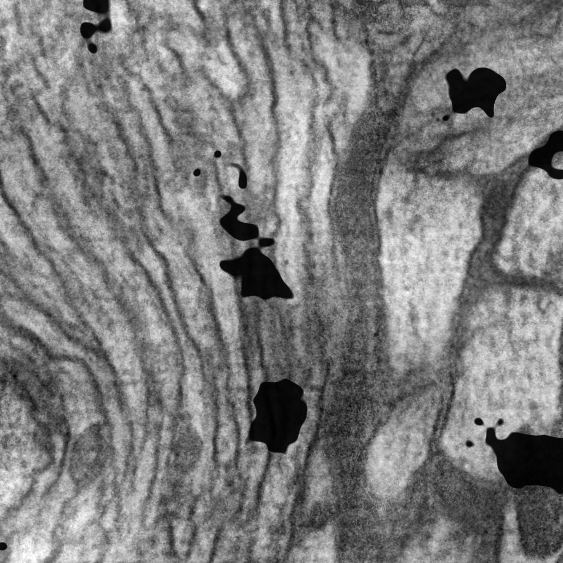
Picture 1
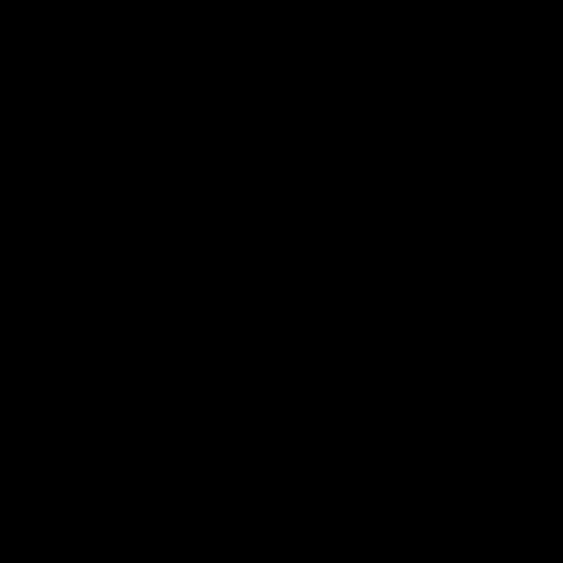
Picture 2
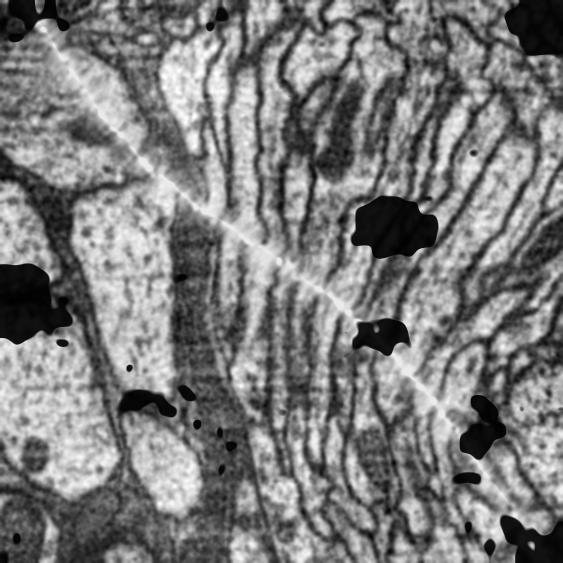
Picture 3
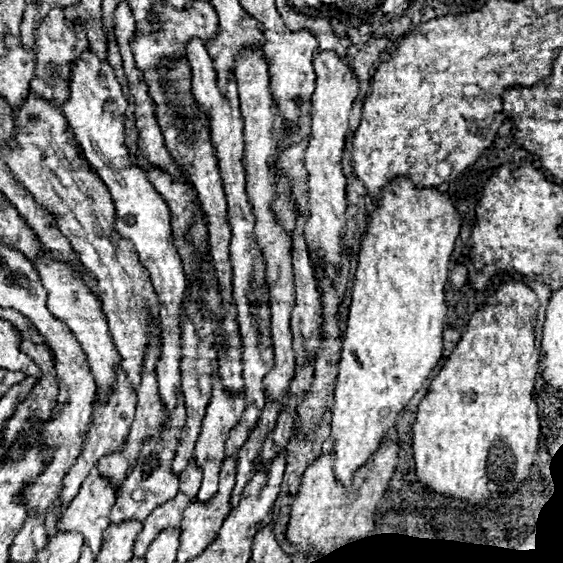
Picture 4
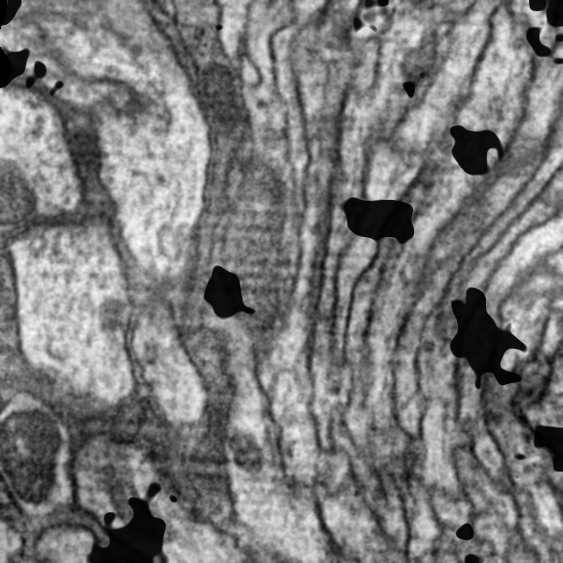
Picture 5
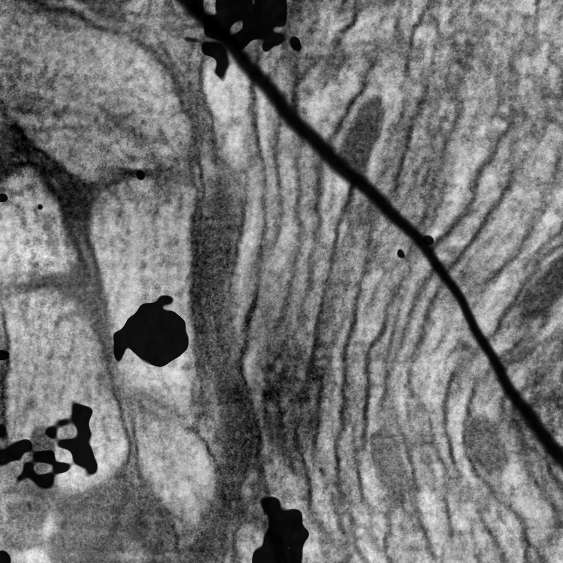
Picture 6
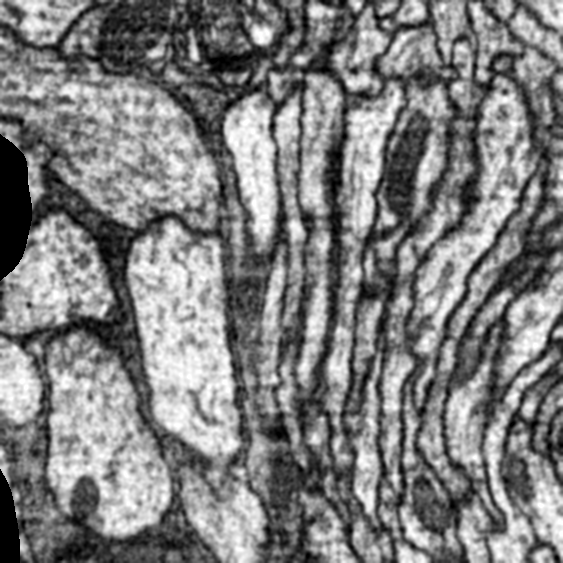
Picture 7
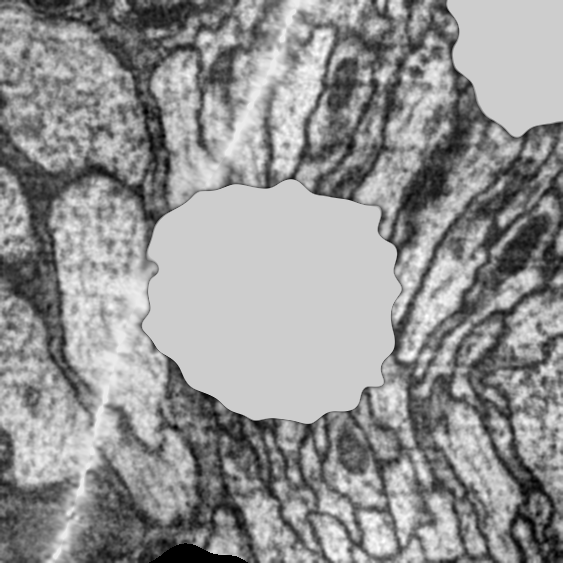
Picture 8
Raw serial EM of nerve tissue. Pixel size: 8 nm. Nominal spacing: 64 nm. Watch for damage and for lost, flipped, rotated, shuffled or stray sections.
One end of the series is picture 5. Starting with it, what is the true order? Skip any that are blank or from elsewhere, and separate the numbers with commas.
5, 1, 3, 6, 7, 8, 4

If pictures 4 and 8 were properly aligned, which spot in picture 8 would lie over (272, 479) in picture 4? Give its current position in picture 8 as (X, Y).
(230, 472)

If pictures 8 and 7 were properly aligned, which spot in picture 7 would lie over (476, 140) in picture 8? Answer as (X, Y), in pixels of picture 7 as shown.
(544, 198)

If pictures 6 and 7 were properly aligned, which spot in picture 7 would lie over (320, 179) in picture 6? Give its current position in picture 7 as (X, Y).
(343, 217)

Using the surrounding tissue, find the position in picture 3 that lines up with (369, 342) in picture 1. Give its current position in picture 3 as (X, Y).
(186, 347)

